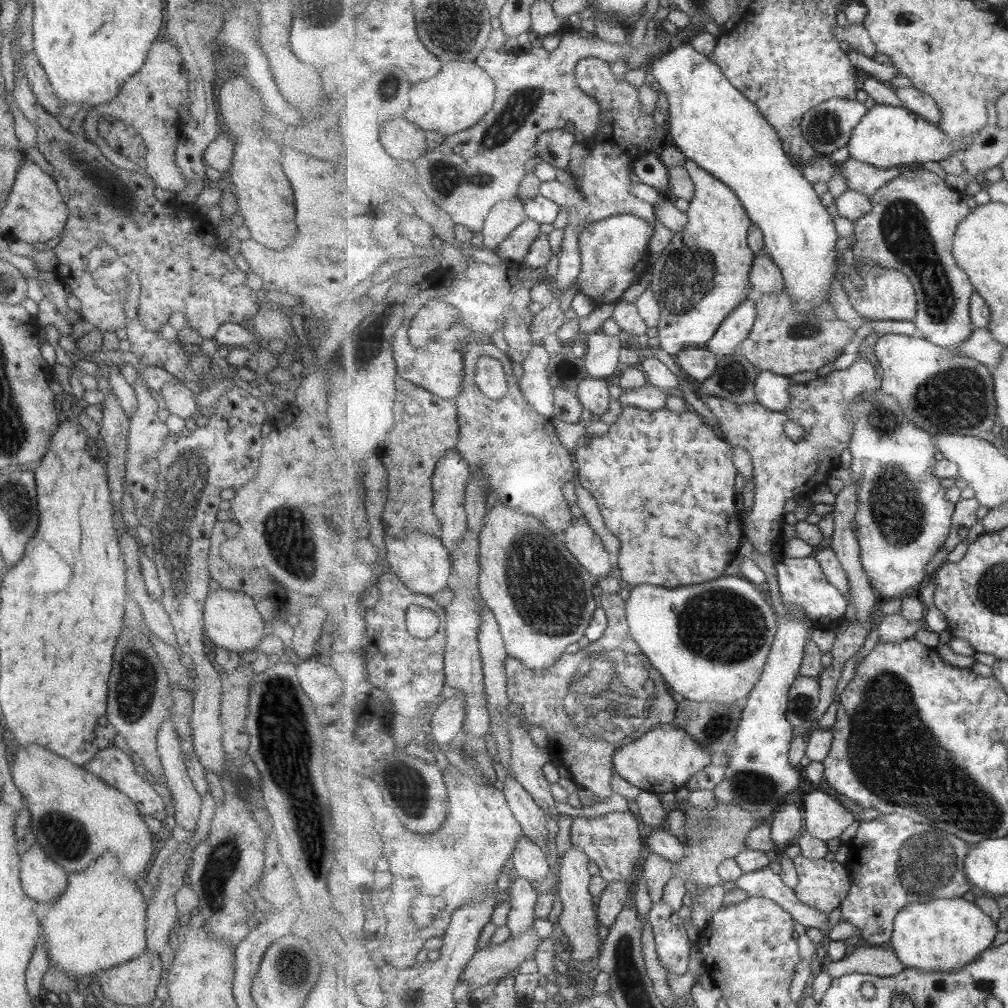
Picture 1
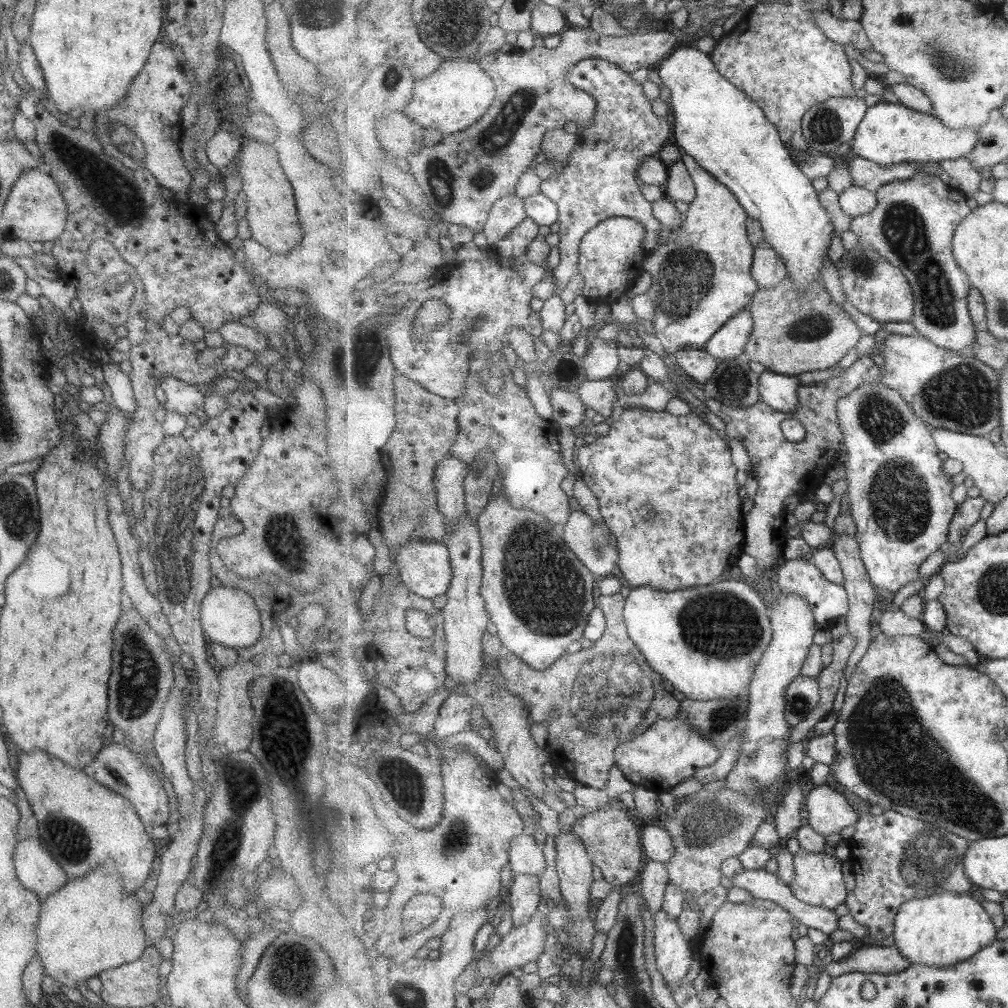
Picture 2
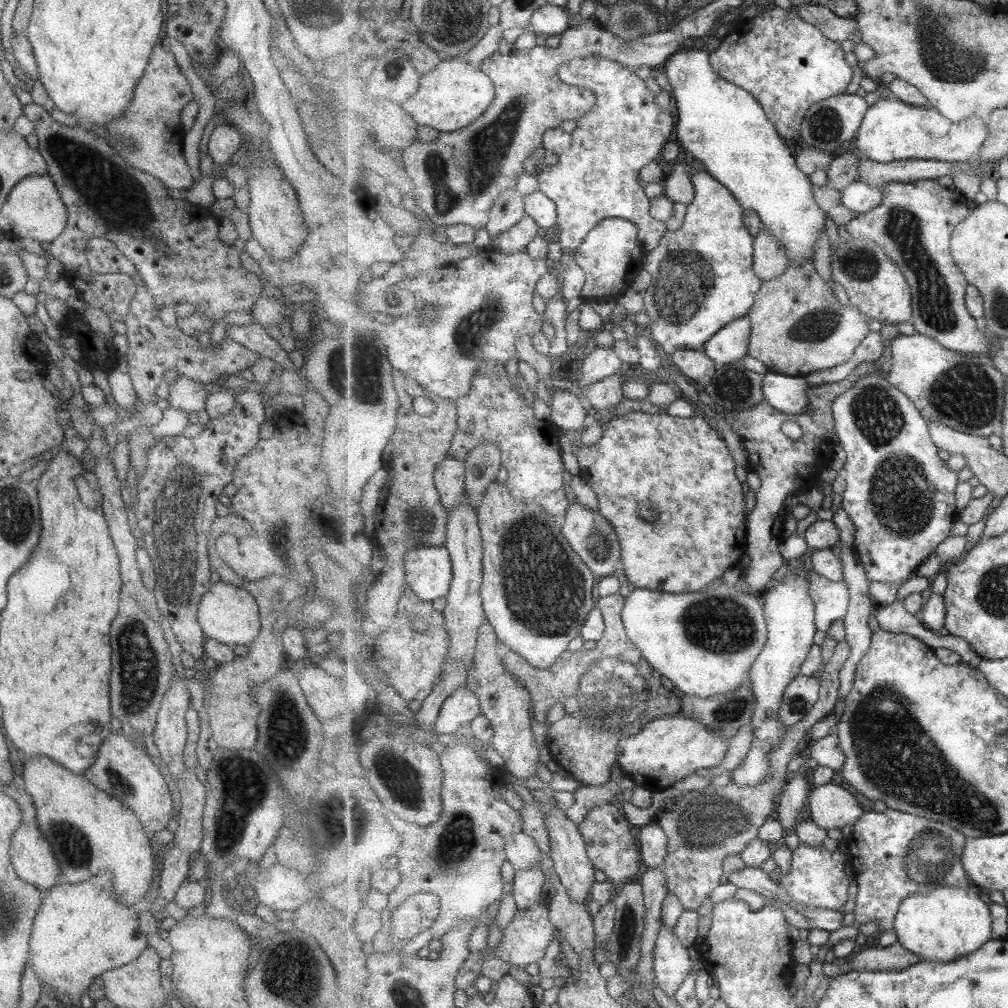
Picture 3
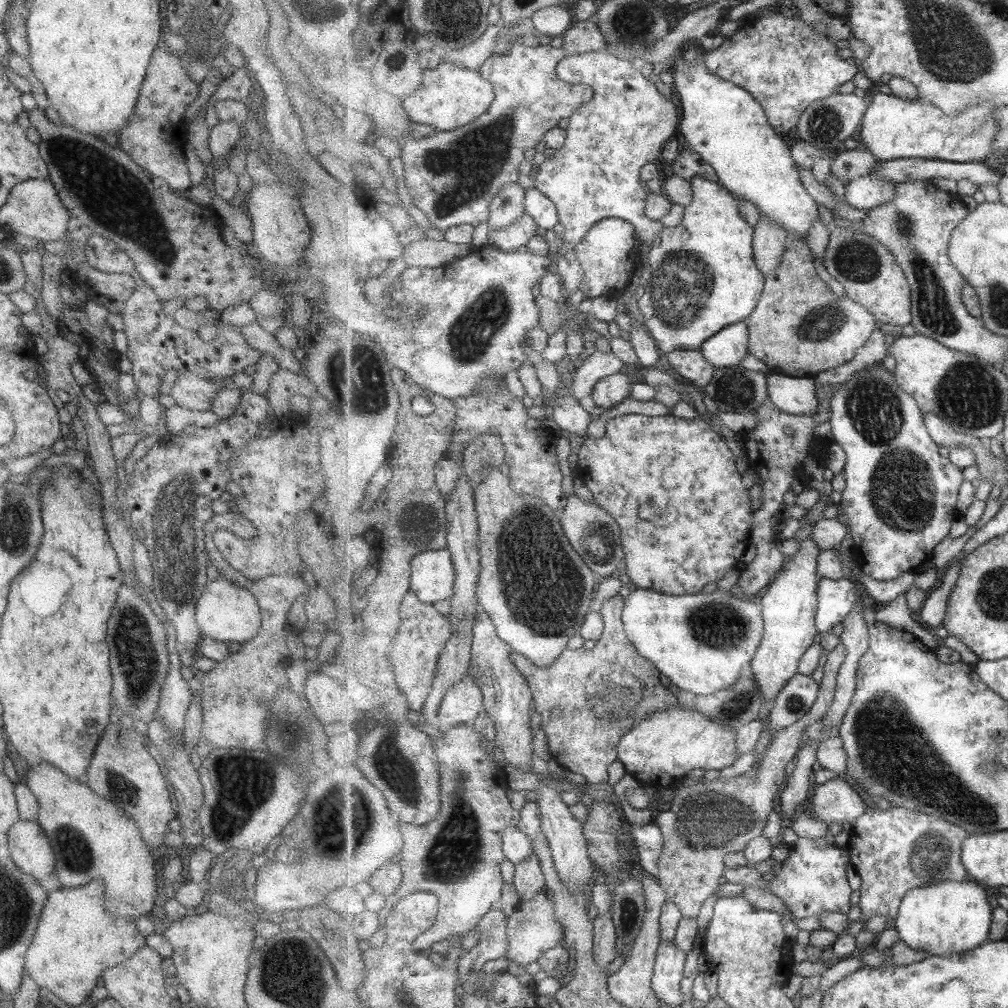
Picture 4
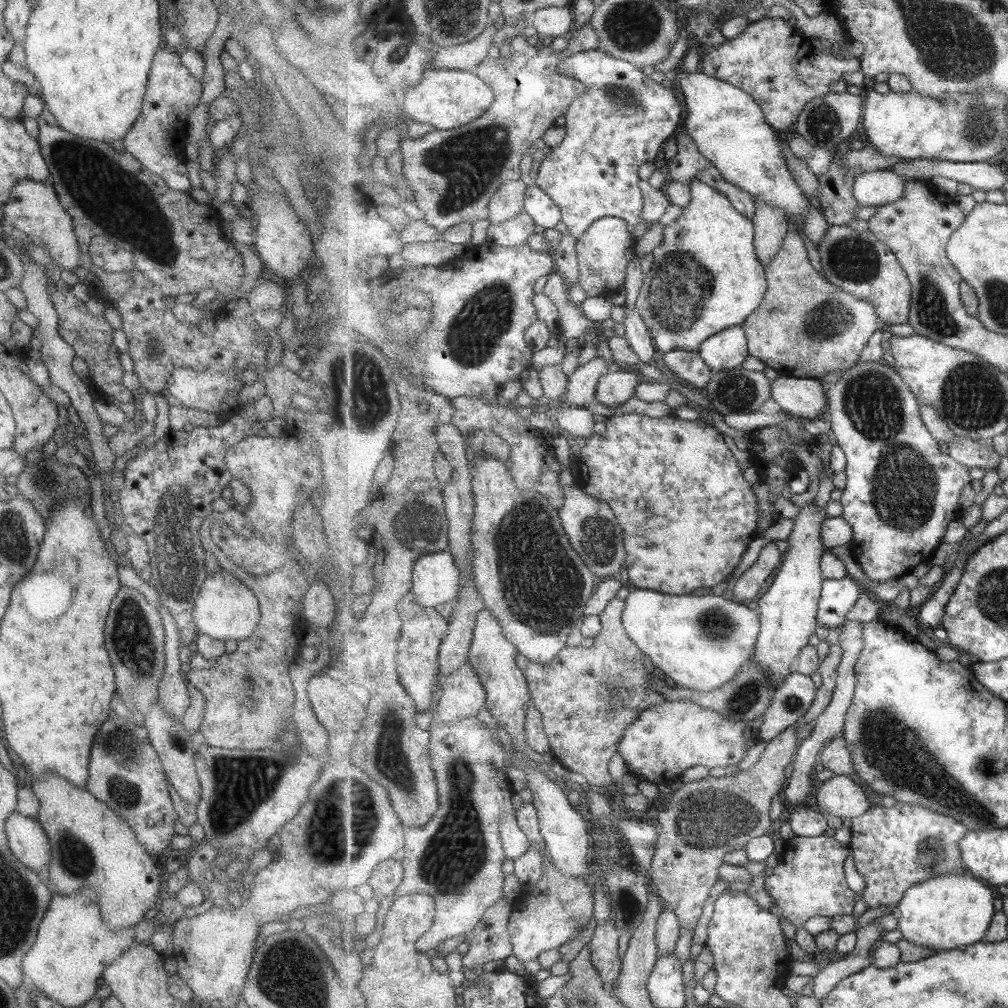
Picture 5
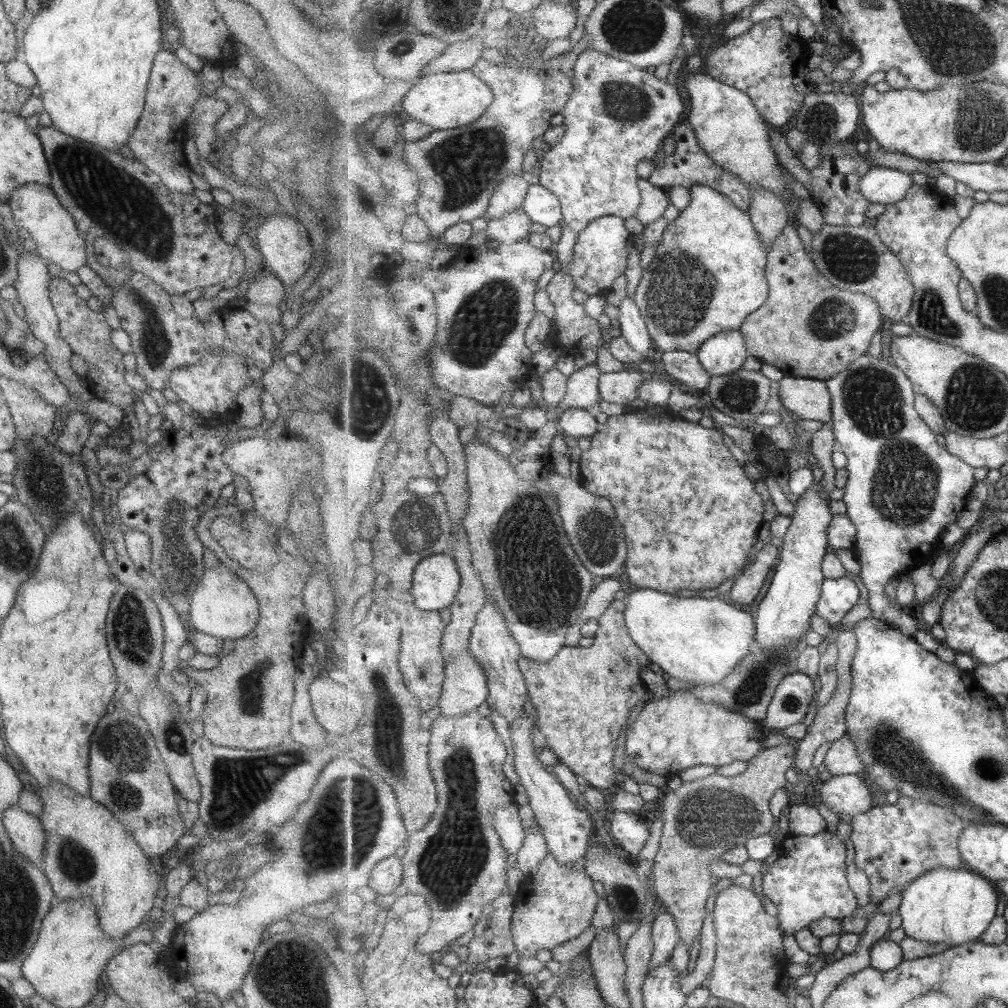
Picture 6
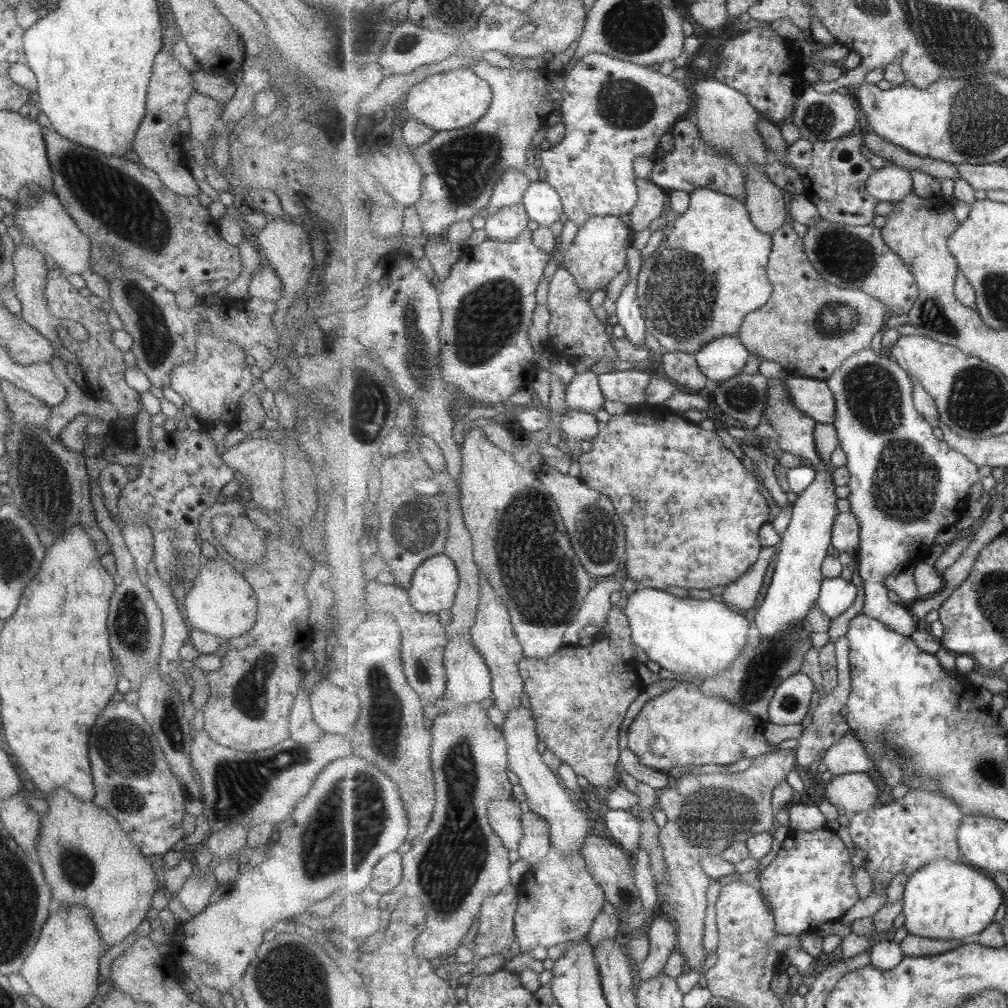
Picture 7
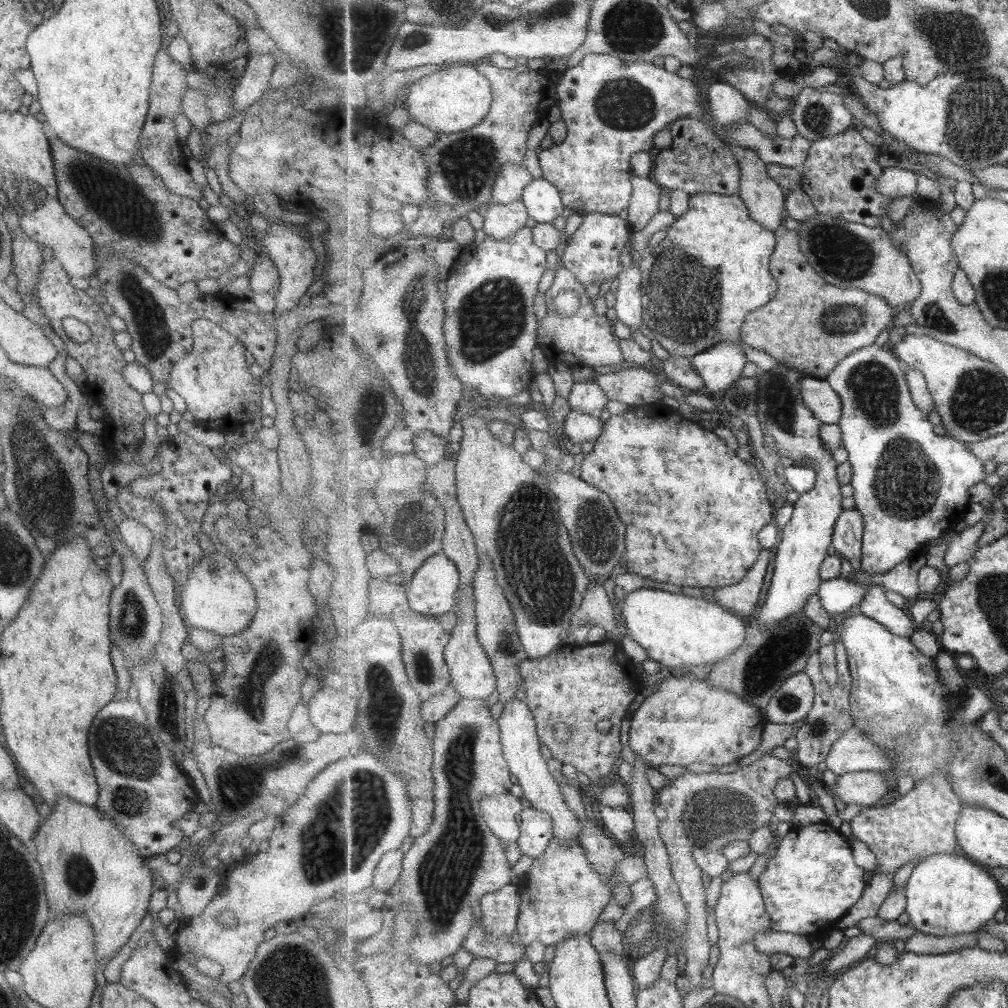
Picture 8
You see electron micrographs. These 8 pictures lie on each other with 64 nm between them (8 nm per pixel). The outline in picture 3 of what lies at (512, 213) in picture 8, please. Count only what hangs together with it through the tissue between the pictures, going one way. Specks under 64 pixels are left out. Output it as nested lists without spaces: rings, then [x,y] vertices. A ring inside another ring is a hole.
[[[526,214],[519,224],[492,239],[490,248],[506,254],[526,251],[528,244],[539,234],[539,227],[536,220]]]

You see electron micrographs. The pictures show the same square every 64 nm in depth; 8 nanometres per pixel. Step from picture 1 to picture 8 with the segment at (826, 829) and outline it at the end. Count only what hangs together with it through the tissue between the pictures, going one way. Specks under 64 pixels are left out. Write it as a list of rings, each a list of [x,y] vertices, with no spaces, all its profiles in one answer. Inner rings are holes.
[[[859,771],[838,776],[829,792],[845,804],[857,804],[861,809],[871,808],[887,794],[889,786],[879,772]]]

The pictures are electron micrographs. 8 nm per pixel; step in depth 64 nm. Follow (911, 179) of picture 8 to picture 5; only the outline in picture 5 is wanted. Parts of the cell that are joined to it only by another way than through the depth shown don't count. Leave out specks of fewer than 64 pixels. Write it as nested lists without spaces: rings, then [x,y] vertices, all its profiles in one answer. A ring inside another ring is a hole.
[[[889,169],[865,172],[855,179],[854,197],[863,207],[891,204],[905,195],[908,182]]]

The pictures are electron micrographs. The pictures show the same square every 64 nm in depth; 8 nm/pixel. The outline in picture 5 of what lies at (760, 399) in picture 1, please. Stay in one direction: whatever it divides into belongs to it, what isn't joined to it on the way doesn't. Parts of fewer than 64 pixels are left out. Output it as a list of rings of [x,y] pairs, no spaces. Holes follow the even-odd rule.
[[[777,375],[772,381],[773,400],[794,417],[829,420],[828,386],[821,379]]]

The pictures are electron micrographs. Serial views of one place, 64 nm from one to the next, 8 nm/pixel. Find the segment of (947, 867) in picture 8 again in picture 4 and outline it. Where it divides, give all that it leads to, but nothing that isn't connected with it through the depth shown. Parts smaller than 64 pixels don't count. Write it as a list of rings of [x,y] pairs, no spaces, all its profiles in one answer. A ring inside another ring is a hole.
[[[971,878],[967,881],[943,881],[943,883],[931,885],[931,887],[915,888],[905,896],[893,928],[898,932],[900,941],[915,950],[924,950],[930,956],[951,956],[973,950],[990,939],[994,910],[987,902],[989,900],[987,897],[992,893]]]

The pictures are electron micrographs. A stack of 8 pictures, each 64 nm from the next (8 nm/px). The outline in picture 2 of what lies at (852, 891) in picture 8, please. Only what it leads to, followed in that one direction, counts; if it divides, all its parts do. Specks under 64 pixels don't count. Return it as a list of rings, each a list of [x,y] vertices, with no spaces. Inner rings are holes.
[[[802,847],[793,856],[795,879],[789,888],[794,896],[812,906],[819,906],[830,910],[835,910],[840,904],[846,903],[851,892],[845,886],[843,880],[843,861],[823,852],[809,852]]]

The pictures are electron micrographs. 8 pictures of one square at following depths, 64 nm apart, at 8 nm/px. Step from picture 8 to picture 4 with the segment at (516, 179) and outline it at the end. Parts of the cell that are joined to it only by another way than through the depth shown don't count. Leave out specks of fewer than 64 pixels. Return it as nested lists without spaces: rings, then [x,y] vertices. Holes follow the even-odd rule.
[[[519,182],[507,184],[490,202],[489,229],[501,230],[526,214],[526,189]]]

